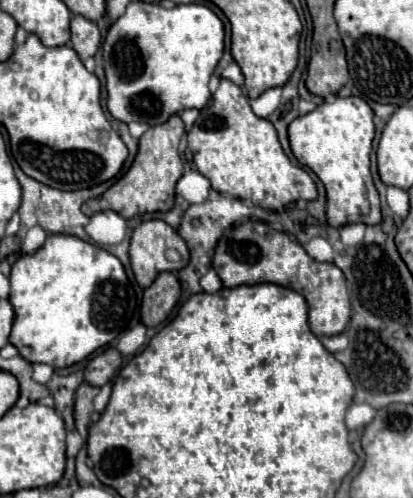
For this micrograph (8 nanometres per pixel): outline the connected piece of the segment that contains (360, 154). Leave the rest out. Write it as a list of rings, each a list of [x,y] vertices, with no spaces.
[[[336,97],[332,103],[324,101],[312,113],[296,117],[288,125],[288,137],[290,137],[290,149],[292,149],[294,157],[302,165],[310,167],[326,187],[326,217],[328,217],[330,227],[342,227],[348,223],[376,225],[382,219],[378,191],[376,191],[376,187],[372,183],[372,175],[370,175],[370,151],[372,151],[372,141],[374,141],[374,113],[364,99]]]

